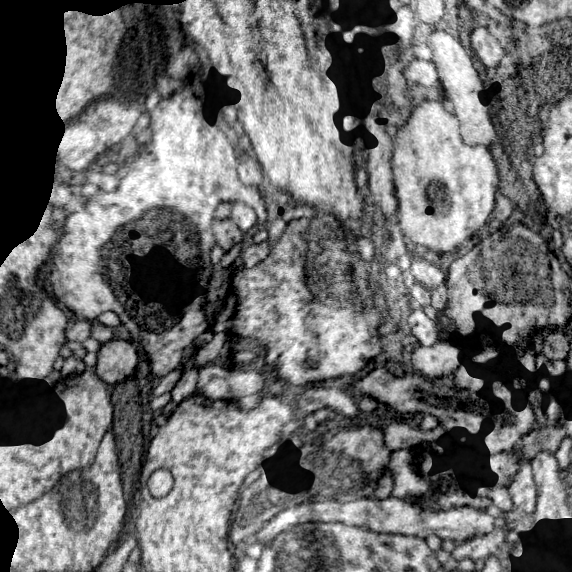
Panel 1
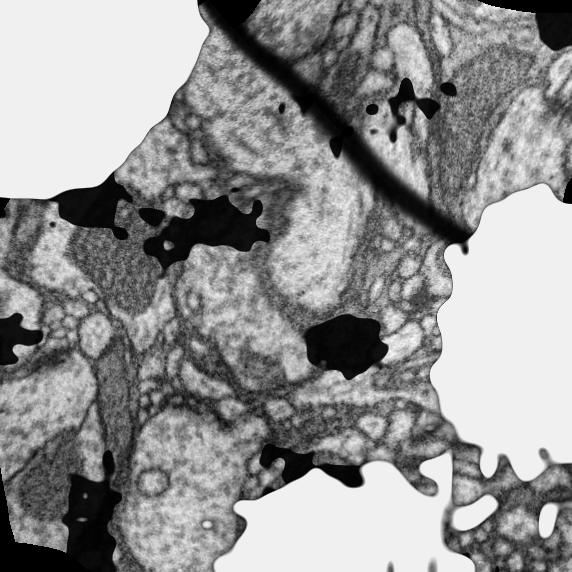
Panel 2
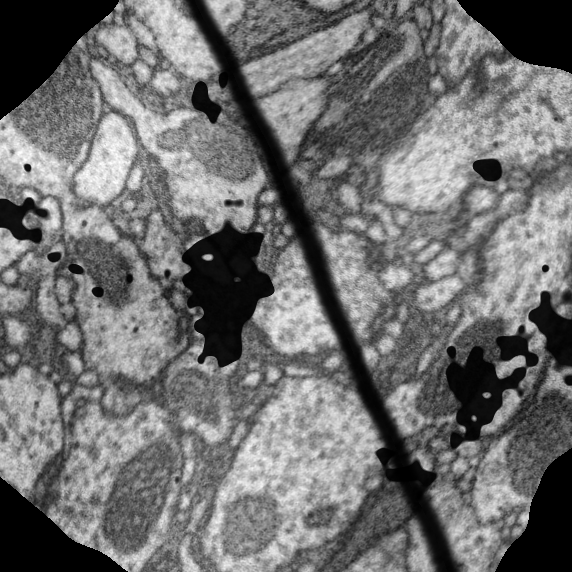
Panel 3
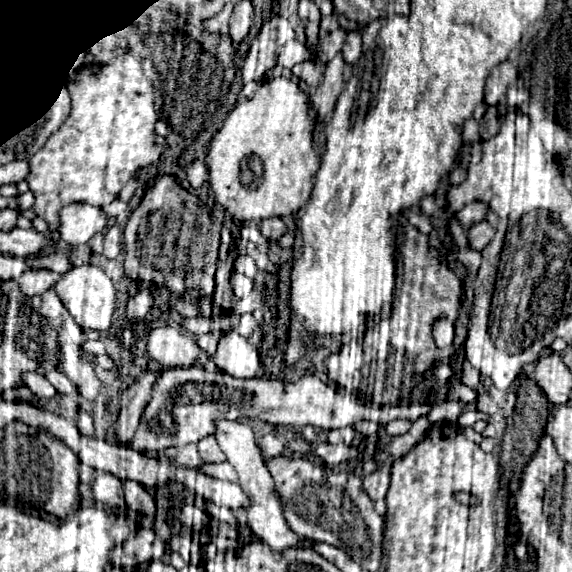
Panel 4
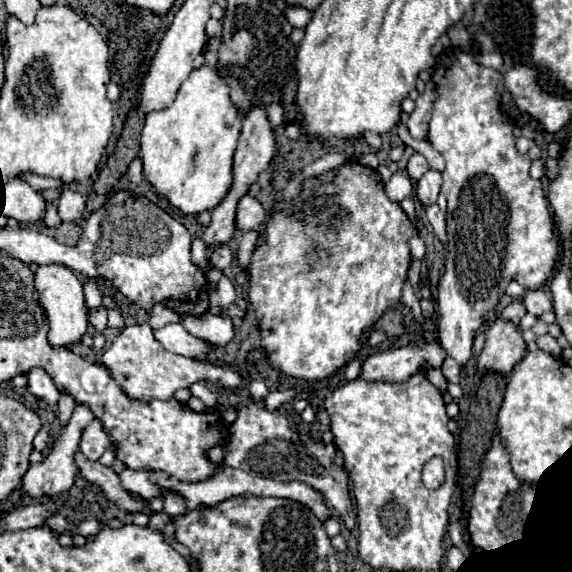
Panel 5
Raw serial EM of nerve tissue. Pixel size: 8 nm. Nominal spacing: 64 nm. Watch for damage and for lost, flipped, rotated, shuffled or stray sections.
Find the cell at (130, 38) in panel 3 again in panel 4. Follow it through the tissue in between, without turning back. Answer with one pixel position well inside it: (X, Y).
(80, 222)

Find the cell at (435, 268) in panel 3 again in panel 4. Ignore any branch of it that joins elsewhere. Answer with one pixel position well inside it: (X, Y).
(473, 214)

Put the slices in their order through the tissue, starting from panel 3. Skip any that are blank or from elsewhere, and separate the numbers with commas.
3, 5, 1, 2, 4

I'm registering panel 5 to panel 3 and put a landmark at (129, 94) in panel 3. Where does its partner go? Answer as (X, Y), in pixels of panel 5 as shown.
(46, 241)

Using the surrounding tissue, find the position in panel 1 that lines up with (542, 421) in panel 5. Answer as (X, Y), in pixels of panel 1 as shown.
(72, 428)

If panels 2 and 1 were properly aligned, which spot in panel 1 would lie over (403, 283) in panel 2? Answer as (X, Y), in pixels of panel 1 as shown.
(434, 296)

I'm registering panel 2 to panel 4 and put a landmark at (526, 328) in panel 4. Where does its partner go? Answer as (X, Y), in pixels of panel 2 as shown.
(118, 283)

